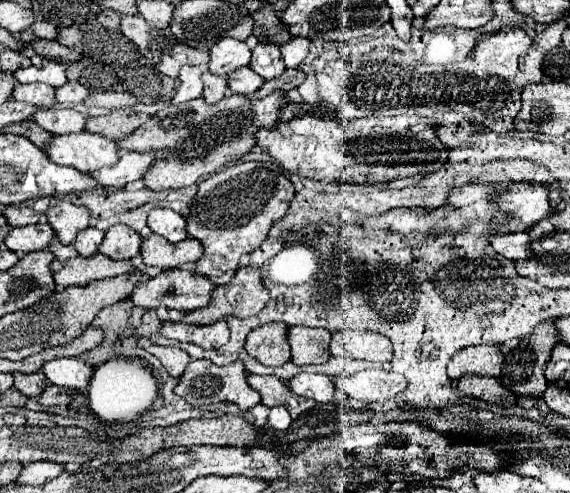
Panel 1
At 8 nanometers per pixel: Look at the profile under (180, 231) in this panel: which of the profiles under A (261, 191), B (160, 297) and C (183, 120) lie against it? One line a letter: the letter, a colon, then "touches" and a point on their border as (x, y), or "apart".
A: touches (186, 227)
B: apart
C: apart

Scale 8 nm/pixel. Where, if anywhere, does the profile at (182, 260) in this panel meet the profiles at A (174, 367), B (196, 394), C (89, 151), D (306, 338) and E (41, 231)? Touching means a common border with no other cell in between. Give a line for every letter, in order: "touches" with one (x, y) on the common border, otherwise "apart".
A: apart
B: apart
C: apart
D: apart
E: apart

